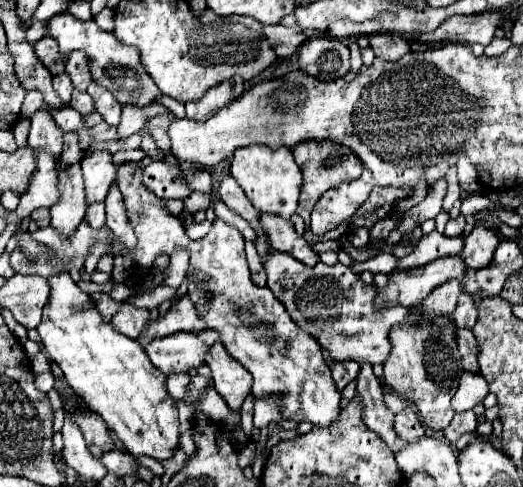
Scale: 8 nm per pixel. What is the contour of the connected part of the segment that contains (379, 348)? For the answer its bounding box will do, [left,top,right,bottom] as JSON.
[265,251,411,363]

